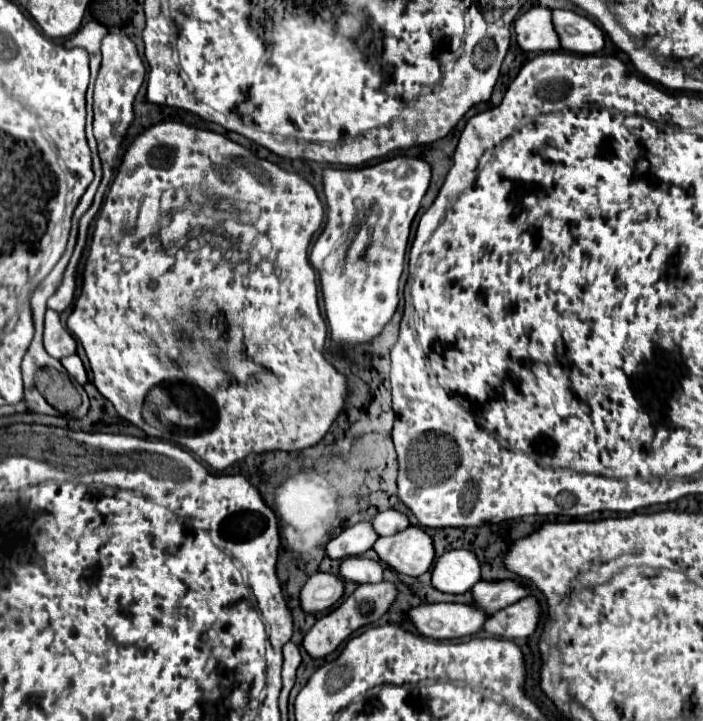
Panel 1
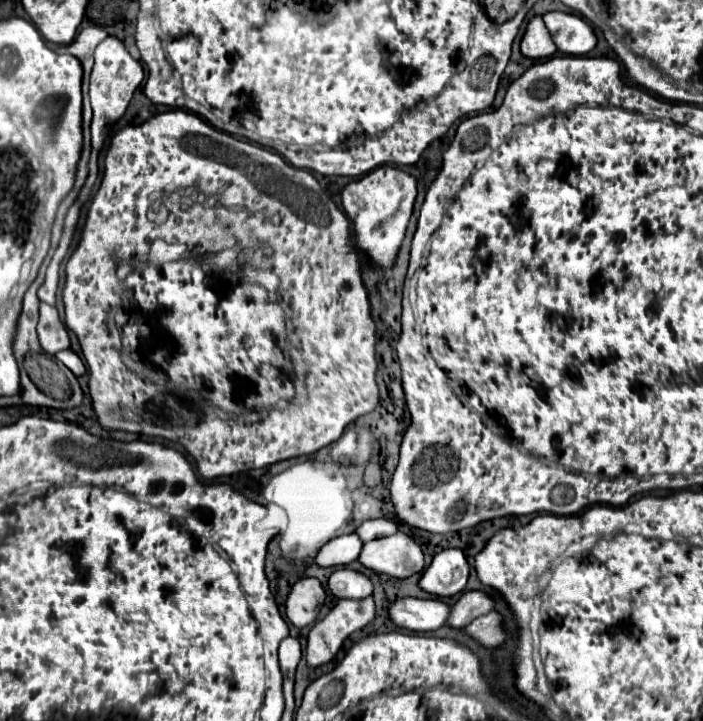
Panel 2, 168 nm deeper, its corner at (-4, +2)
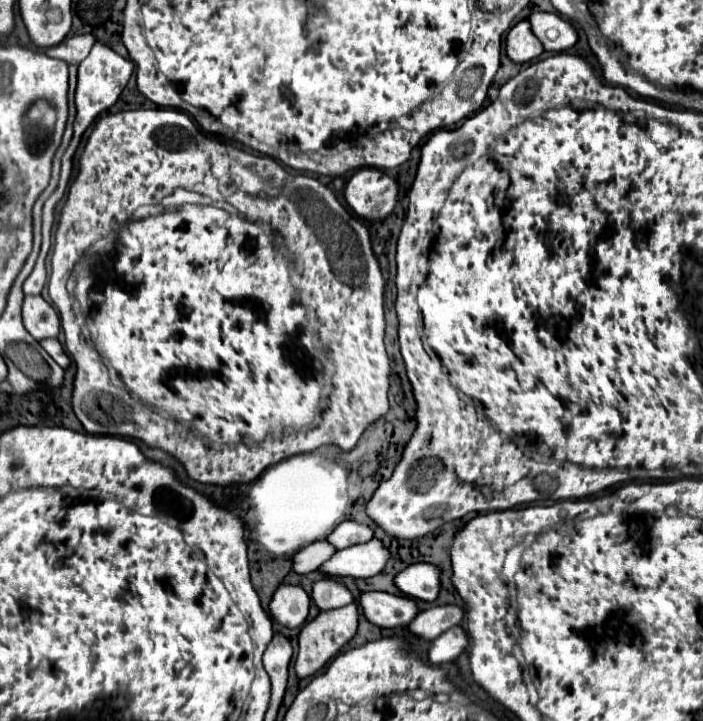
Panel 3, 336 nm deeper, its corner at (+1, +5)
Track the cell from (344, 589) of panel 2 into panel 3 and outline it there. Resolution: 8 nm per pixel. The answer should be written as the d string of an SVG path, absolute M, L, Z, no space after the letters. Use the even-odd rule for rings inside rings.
M323 578L323 580L315 582L311 598L315 600L319 610L323 610L323 612L347 606L353 602L351 590L337 578Z

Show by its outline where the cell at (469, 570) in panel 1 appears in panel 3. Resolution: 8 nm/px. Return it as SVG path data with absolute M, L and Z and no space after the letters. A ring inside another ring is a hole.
M417 562L399 572L395 584L409 598L433 602L441 590L441 574L443 570L437 564Z

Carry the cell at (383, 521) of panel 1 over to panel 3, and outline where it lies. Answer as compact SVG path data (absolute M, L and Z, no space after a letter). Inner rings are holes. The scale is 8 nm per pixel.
M345 520L341 522L331 534L329 534L329 542L337 548L337 550L343 550L347 546L353 546L353 544L361 544L361 542L367 542L373 538L373 530L367 526L367 524L361 524L361 522L355 522L355 520Z

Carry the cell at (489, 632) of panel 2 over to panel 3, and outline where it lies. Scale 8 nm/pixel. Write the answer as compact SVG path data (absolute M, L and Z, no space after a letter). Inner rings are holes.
M453 626L447 632L443 632L437 640L433 640L429 650L429 662L431 664L447 664L457 660L465 648L469 646L469 636L461 626Z

